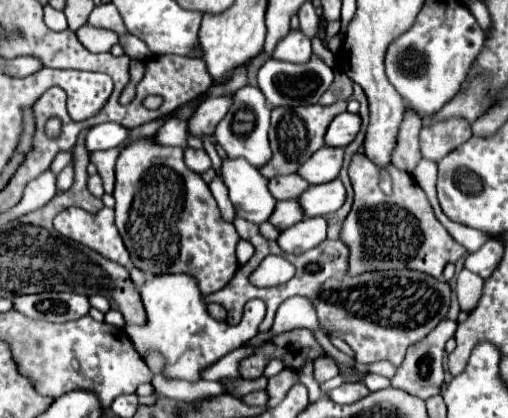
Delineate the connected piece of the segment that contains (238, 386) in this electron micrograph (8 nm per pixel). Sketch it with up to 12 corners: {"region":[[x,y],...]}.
{"region":[[267,378],[223,380],[229,394],[241,396],[265,390]]}

